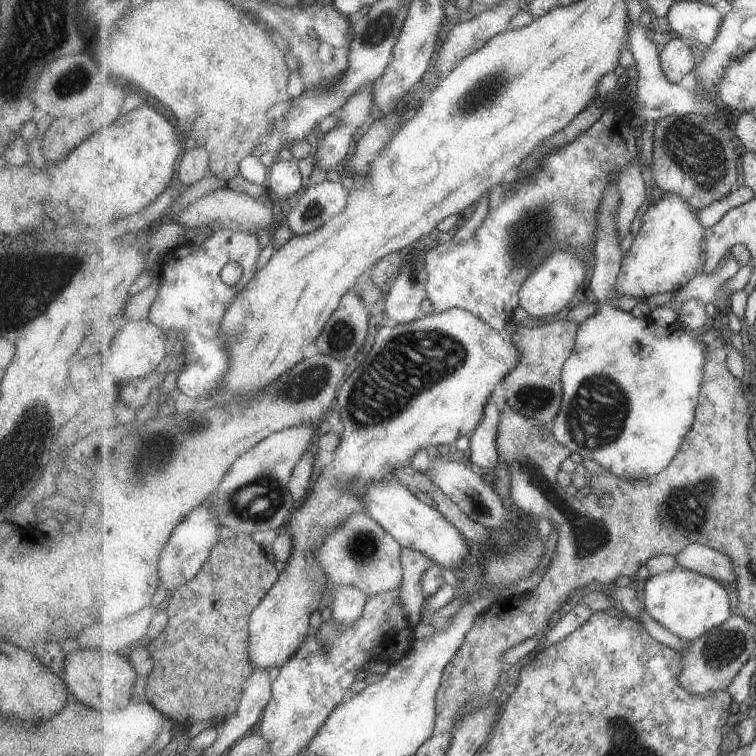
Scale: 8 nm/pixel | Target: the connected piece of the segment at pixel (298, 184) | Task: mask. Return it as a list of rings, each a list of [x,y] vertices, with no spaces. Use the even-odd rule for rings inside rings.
[[[292,158],[285,161],[275,160],[269,169],[266,187],[278,195],[277,199],[295,199],[300,195],[299,190],[303,188],[303,174],[298,160]]]

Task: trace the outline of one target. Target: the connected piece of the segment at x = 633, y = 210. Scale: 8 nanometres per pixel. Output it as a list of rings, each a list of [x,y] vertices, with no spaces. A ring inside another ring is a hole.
[[[639,155],[637,161],[621,170],[621,174],[616,177],[620,192],[616,224],[621,239],[629,234],[629,228],[649,193],[649,188],[645,188],[645,178],[641,174],[641,166],[643,166],[642,156]]]

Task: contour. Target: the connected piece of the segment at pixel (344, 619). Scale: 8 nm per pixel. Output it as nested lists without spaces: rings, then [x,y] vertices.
[[[339,585],[334,590],[331,618],[344,625],[356,621],[364,613],[368,597],[356,586]]]

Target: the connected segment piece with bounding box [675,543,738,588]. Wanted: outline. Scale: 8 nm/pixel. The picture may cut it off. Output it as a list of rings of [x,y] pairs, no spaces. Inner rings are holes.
[[[693,543],[676,557],[677,566],[717,579],[727,588],[735,587],[737,577],[734,562],[728,554],[711,547]]]

